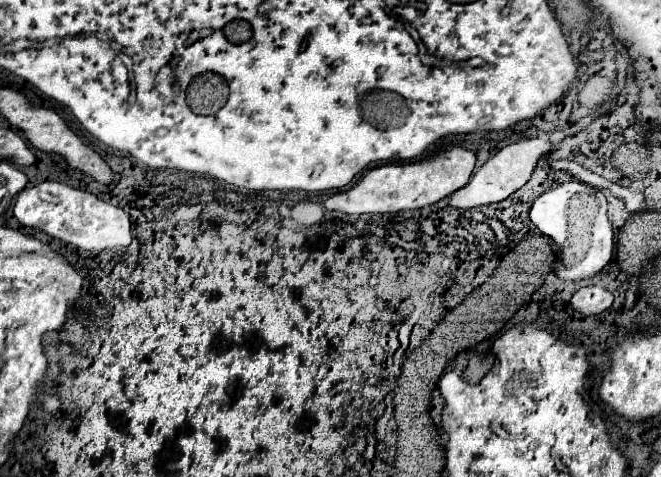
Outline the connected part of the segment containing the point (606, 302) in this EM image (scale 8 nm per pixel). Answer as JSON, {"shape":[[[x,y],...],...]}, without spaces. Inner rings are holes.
{"shape":[[[585,286],[573,294],[571,306],[585,316],[601,314],[611,306],[611,294],[599,286]]]}

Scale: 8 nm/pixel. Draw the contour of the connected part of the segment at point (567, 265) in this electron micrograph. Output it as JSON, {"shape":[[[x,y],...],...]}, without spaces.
{"shape":[[[567,182],[551,192],[545,192],[531,208],[531,222],[559,248],[555,274],[565,282],[597,276],[613,256],[613,228],[607,218],[607,200],[593,186]]]}

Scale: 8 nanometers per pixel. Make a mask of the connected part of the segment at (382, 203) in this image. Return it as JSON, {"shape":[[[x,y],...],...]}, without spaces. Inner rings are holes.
{"shape":[[[449,146],[427,160],[407,164],[383,164],[367,172],[367,176],[349,190],[335,192],[325,200],[327,210],[341,210],[345,214],[393,214],[401,210],[415,210],[439,202],[441,198],[463,188],[475,168],[475,152],[463,146]]]}

